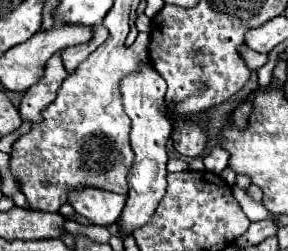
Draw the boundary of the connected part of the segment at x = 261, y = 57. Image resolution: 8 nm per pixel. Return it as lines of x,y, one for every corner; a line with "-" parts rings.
246,44
240,48
240,52
242,52
242,58
246,60
246,66
248,66
252,72
256,72
256,70
258,70
260,66
264,66
266,60
268,60
266,54
258,54
258,52
250,50

